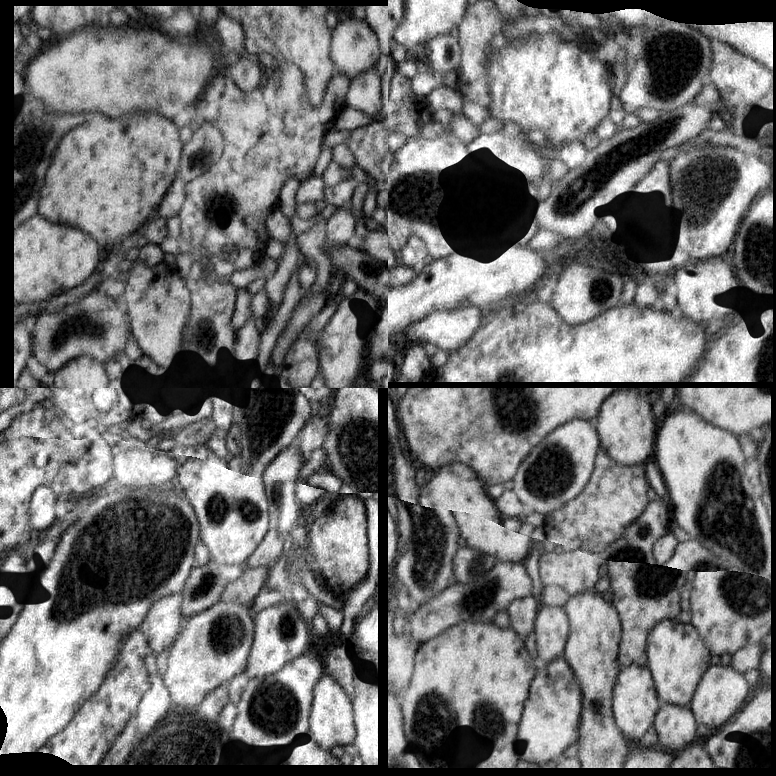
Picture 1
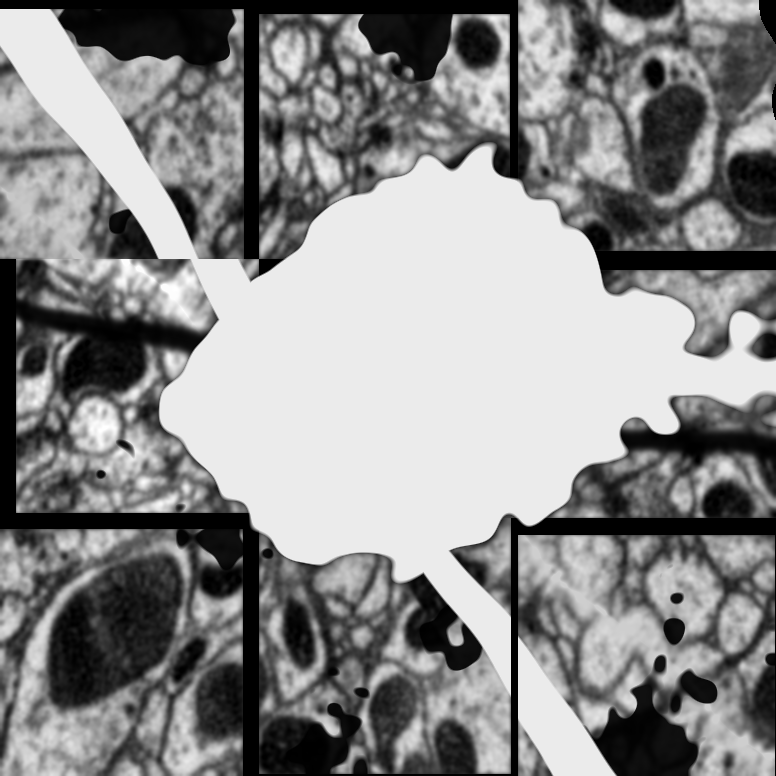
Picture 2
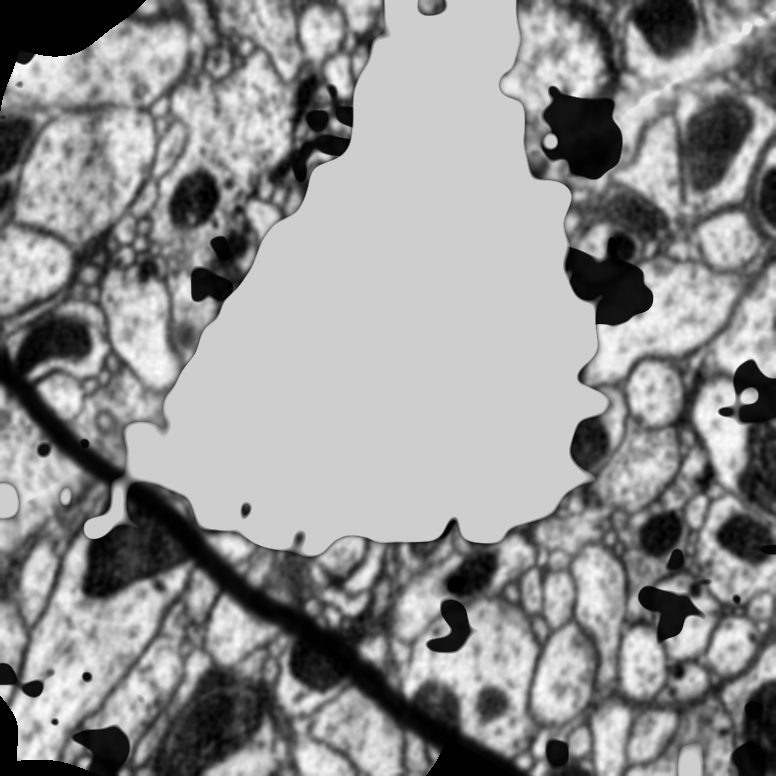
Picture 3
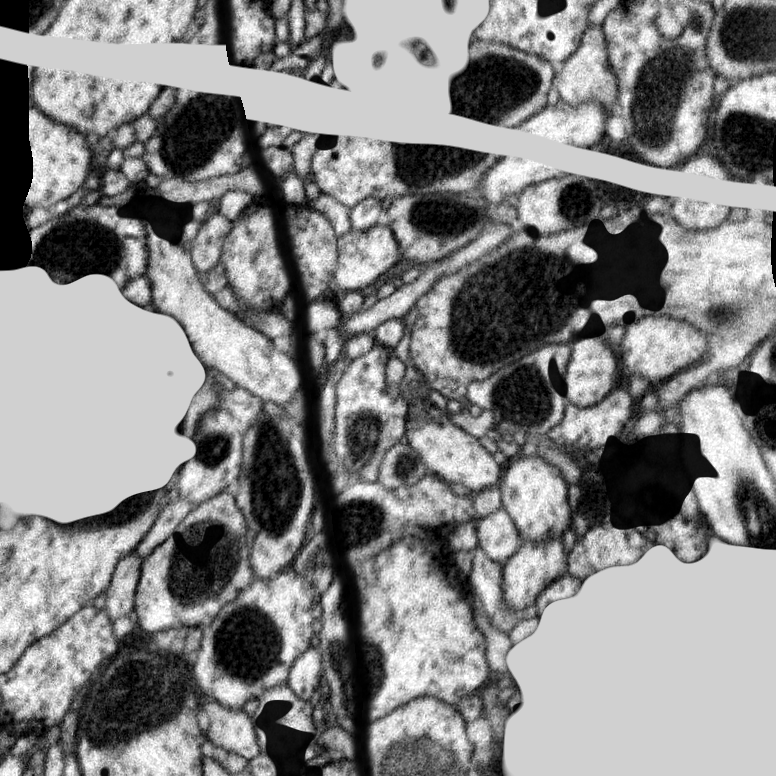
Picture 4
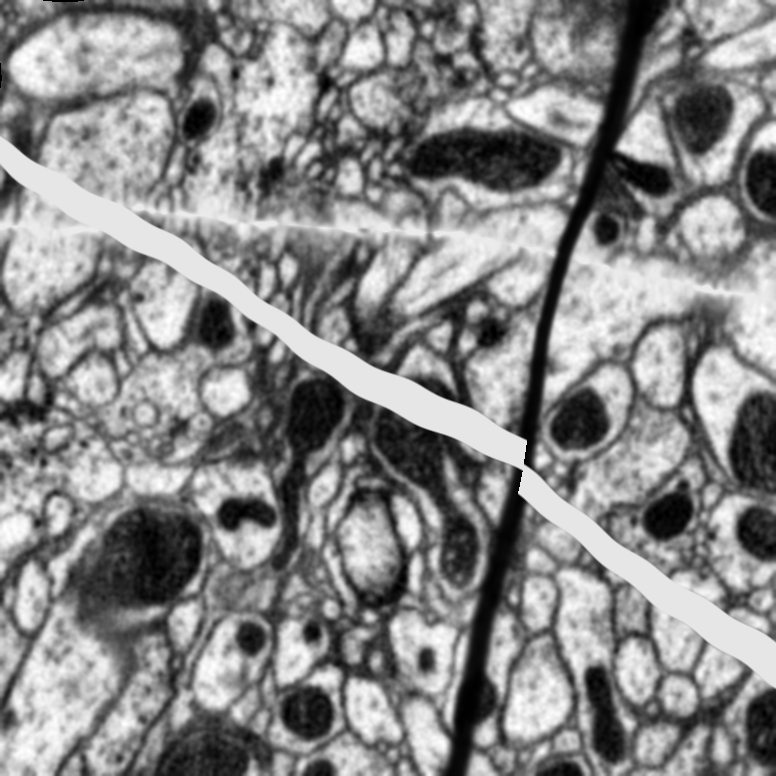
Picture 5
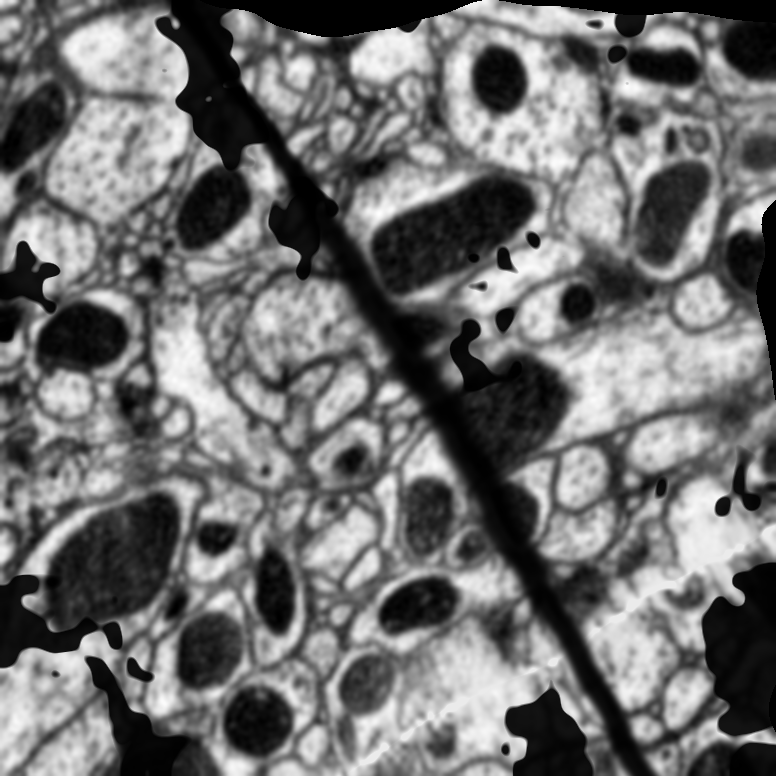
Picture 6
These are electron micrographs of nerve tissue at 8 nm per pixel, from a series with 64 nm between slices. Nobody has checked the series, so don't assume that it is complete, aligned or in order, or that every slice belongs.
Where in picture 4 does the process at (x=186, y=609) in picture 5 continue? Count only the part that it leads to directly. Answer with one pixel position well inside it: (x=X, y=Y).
(x=121, y=596)

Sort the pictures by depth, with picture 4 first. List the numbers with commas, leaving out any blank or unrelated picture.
4, 6, 2, 3, 1, 5

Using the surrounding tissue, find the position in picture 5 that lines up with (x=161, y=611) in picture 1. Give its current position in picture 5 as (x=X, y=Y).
(x=179, y=617)

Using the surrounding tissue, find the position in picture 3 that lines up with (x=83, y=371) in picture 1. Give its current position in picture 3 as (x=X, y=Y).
(x=59, y=385)

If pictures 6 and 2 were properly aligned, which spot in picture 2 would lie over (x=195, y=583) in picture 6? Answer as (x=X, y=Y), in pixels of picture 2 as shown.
(x=202, y=634)

